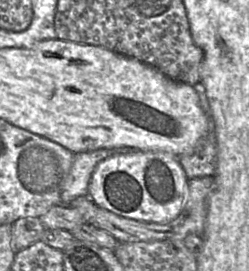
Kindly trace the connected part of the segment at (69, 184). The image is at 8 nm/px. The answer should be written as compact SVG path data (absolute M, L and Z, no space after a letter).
M131 148L97 149L74 155L71 170L61 192L61 204L69 205L78 197L88 196L89 182L96 166L104 159Z

